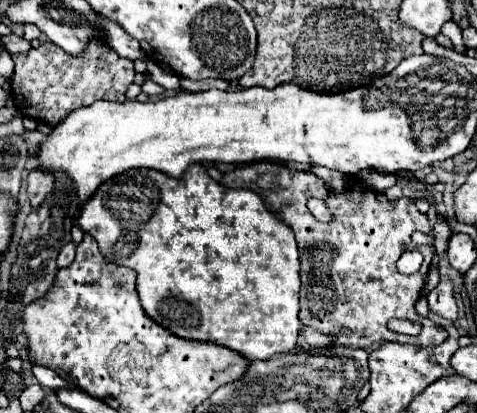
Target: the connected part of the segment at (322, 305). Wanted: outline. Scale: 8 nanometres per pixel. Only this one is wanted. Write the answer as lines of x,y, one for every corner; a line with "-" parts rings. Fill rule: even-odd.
260,161
260,163
242,165
230,173
224,173
220,183
224,187
232,187
232,189
250,189
250,185
254,183
252,189
262,195
268,211
278,215
294,231
296,243
298,243
298,253
300,253
300,279
302,279
300,321
302,321
302,325
320,329
324,333
334,333
338,327
344,327
348,331
342,333
342,343
350,345
350,347
362,347
362,349
368,349
376,341
394,341
394,343
408,343
408,345
418,345
418,347
434,347
434,345
444,343
448,337
446,329
442,329
440,325
432,323
426,317
420,317
414,309
414,303
422,293
424,279
426,279
434,251
426,245
412,243
412,233
422,231
428,235
432,231
428,217
418,211
418,207
412,199
390,201
384,193
374,191
364,181
360,181
356,175
348,175
348,177
350,179
346,179
346,189
342,193
330,193
328,185
322,179
318,179
316,175
312,175
310,171
290,171
278,163
-
310,197
322,199
332,209
334,219
330,223
320,223
312,217
312,213
306,207
306,201
-
412,249
418,249
424,255
424,263
422,263
420,271
416,271
412,275
402,275
396,269
396,261
400,259
400,255
404,251
412,251
-
392,317
422,323
422,333
416,337
408,337
408,335
388,331
386,323

